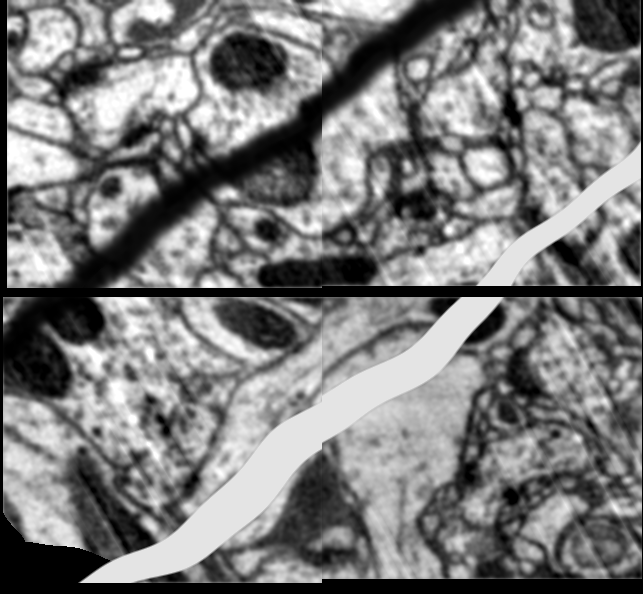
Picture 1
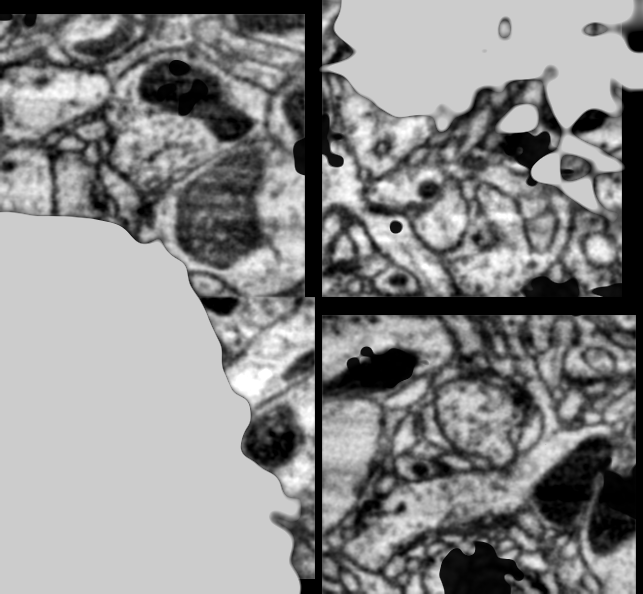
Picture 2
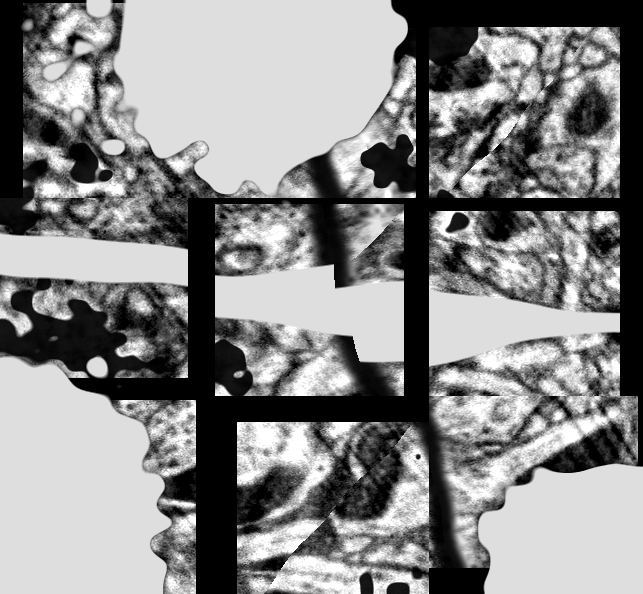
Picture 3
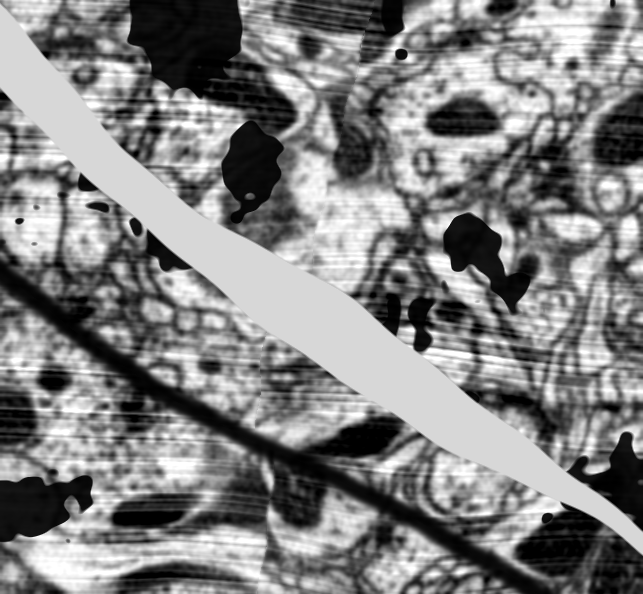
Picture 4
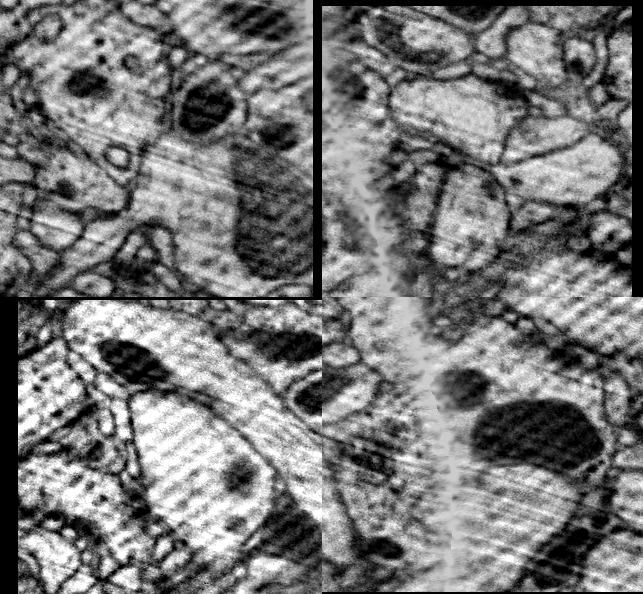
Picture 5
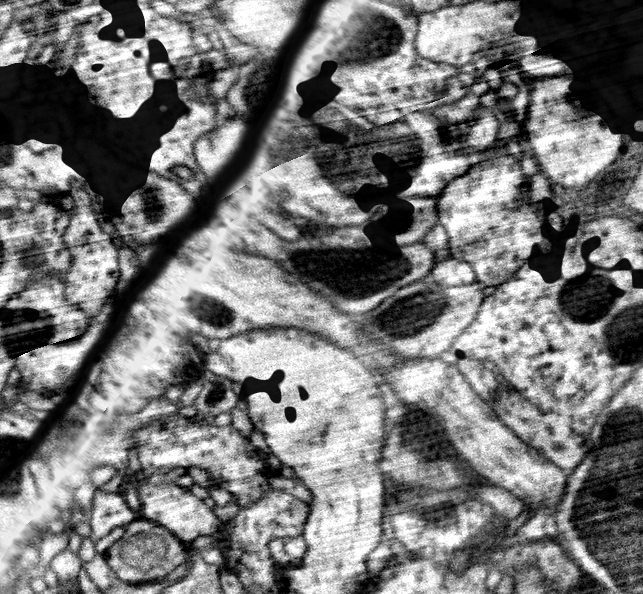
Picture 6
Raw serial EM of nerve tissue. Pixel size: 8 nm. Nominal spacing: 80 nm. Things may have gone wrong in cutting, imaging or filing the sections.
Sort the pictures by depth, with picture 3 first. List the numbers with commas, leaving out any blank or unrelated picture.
3, 4, 2, 5, 1, 6

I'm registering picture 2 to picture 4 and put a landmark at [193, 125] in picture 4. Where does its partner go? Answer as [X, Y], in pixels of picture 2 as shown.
[150, 133]

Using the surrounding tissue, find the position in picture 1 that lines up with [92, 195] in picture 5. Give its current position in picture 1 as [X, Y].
[449, 120]

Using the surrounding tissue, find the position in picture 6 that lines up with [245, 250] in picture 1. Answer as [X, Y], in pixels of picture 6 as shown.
[419, 238]

